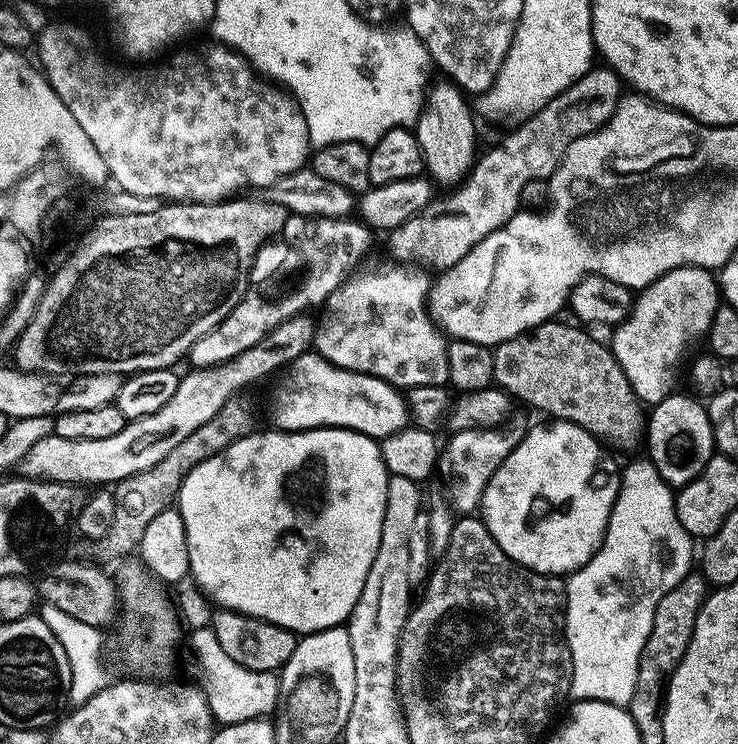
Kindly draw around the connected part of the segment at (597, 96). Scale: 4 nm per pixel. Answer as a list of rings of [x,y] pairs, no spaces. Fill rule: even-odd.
[[[607,66],[589,68],[585,76],[578,78],[578,82],[574,82],[569,88],[562,90],[562,94],[546,102],[546,106],[536,109],[527,118],[521,119],[521,124],[509,136],[502,137],[485,156],[483,153],[473,163],[471,172],[464,177],[462,183],[449,191],[452,192],[449,196],[444,196],[441,200],[440,197],[433,199],[432,203],[424,207],[421,212],[414,214],[414,218],[402,222],[402,226],[391,229],[389,236],[392,237],[388,242],[400,255],[397,257],[417,262],[422,266],[433,264],[436,270],[449,268],[462,258],[466,258],[466,254],[470,254],[470,250],[478,246],[482,238],[494,234],[494,230],[498,230],[509,218],[521,211],[522,186],[531,180],[547,181],[551,178],[554,170],[558,170],[570,142],[603,126],[614,114],[621,95],[622,79],[619,73]]]

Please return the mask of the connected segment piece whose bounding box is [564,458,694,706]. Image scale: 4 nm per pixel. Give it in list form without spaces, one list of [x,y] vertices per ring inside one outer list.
[[[641,458],[641,460],[630,461],[625,468],[623,465],[620,472],[620,489],[614,498],[614,506],[610,514],[610,522],[606,526],[606,534],[604,535],[602,546],[590,558],[590,562],[586,562],[586,566],[582,566],[577,572],[571,573],[566,580],[568,605],[564,611],[564,633],[568,639],[570,654],[572,655],[572,691],[570,696],[573,701],[597,700],[598,702],[610,702],[611,704],[627,706],[630,698],[634,698],[634,686],[638,682],[638,662],[642,658],[642,646],[646,646],[646,638],[654,626],[654,610],[658,606],[660,599],[666,594],[670,594],[670,590],[674,590],[674,586],[691,572],[694,564],[692,544],[694,544],[694,538],[678,521],[673,485],[666,483],[662,478],[662,474],[658,474],[654,462],[647,458]]]

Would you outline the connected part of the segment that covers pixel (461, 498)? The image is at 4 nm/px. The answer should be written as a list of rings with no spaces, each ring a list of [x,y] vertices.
[[[512,427],[471,428],[461,432],[452,432],[449,440],[443,441],[438,465],[438,480],[440,476],[441,482],[444,483],[445,497],[443,496],[443,499],[453,513],[472,514],[479,509],[486,486],[490,478],[494,478],[494,470],[498,470],[498,466],[502,466],[510,450],[518,446],[522,432],[521,429]]]

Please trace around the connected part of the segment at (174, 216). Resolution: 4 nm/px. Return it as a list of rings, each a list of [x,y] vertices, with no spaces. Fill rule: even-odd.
[[[224,198],[219,202],[164,202],[158,210],[153,212],[139,212],[138,214],[116,214],[107,223],[100,224],[95,235],[80,252],[76,253],[75,260],[68,261],[68,267],[60,272],[56,281],[47,281],[40,292],[40,301],[36,303],[34,318],[22,330],[22,334],[16,339],[14,353],[16,352],[15,367],[22,372],[39,372],[52,378],[75,378],[77,376],[93,376],[94,374],[114,374],[123,377],[125,374],[135,374],[146,370],[158,370],[159,368],[172,368],[179,360],[187,357],[188,351],[214,326],[218,326],[238,306],[238,302],[244,297],[248,289],[248,272],[252,269],[252,259],[256,251],[260,249],[272,236],[283,233],[285,224],[289,220],[290,213],[287,208],[275,204],[263,198],[257,200],[234,200],[238,198]]]

